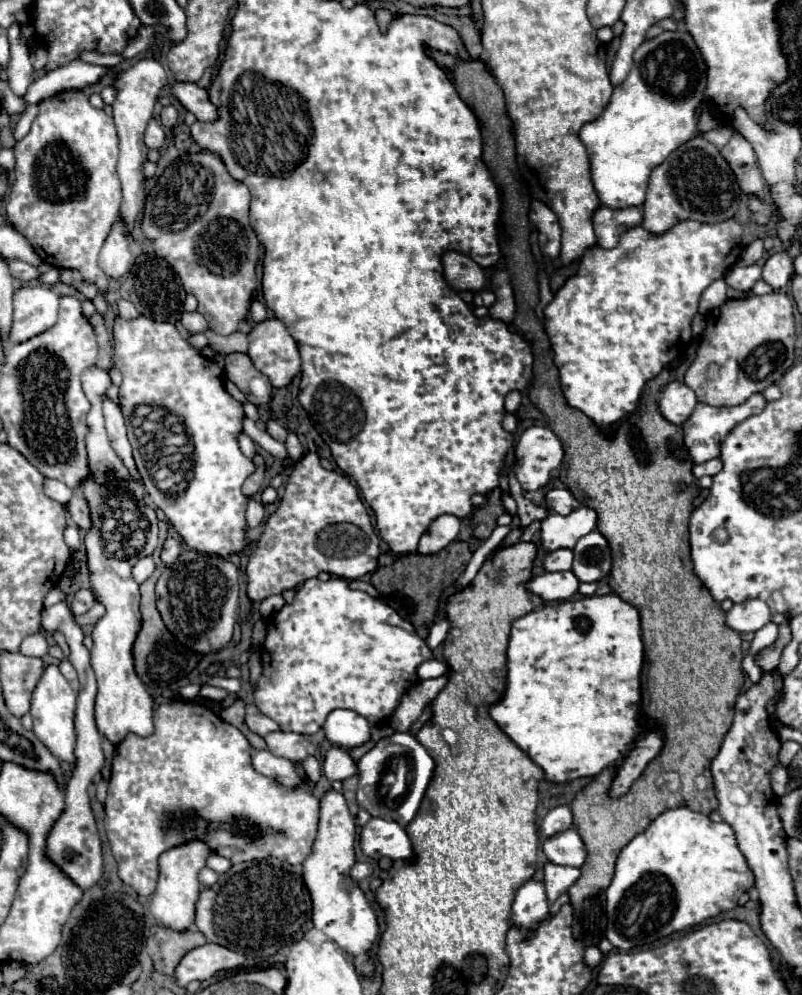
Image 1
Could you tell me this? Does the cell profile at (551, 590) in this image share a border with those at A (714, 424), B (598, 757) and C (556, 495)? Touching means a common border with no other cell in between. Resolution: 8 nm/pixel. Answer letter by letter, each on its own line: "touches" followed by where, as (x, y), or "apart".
A: apart
B: touches (561, 600)
C: apart

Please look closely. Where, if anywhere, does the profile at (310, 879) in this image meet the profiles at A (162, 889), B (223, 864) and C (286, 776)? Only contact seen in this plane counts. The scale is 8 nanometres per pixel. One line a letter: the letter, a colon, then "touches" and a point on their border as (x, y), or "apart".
A: apart
B: apart
C: apart

